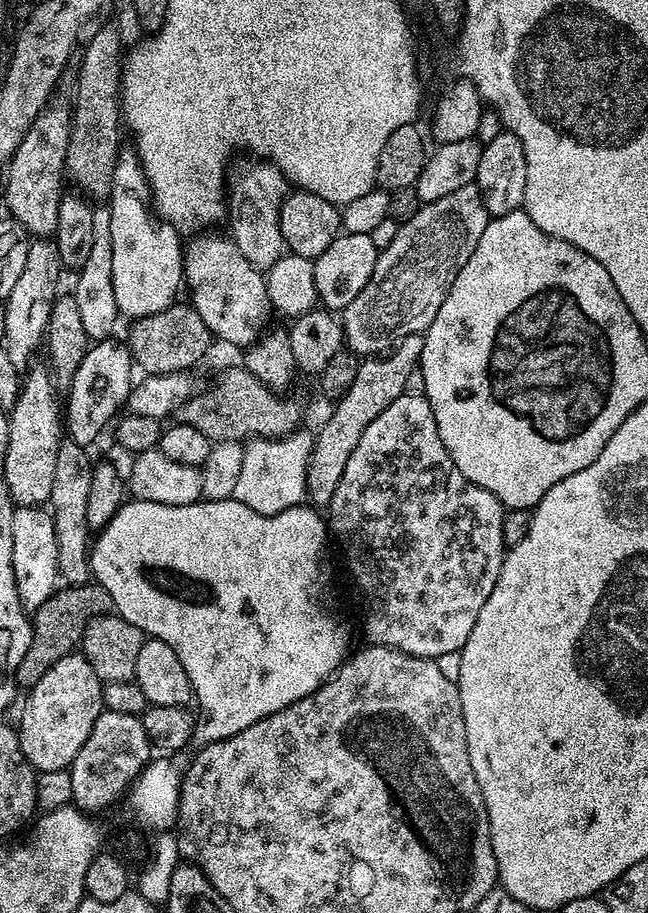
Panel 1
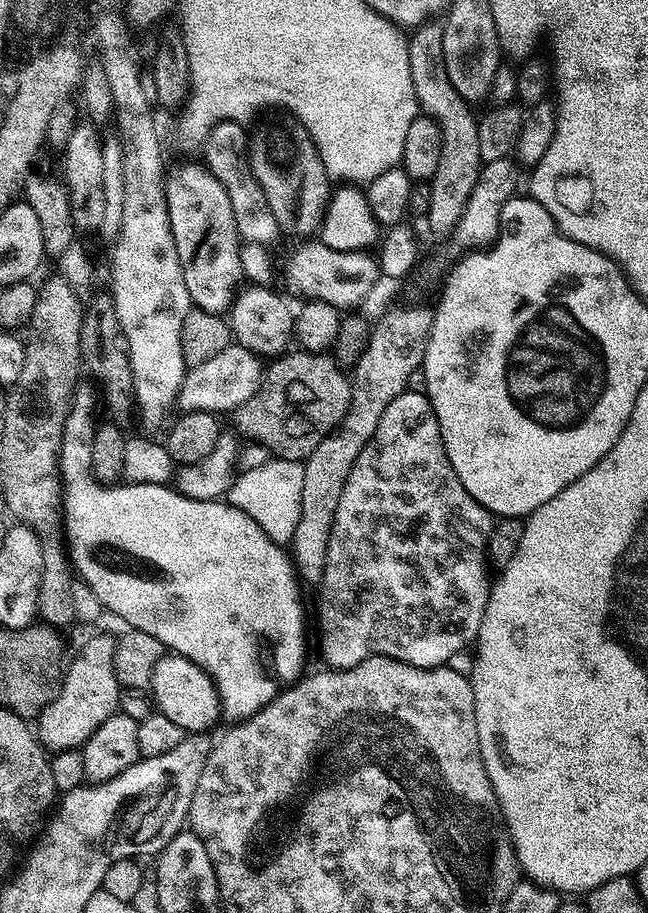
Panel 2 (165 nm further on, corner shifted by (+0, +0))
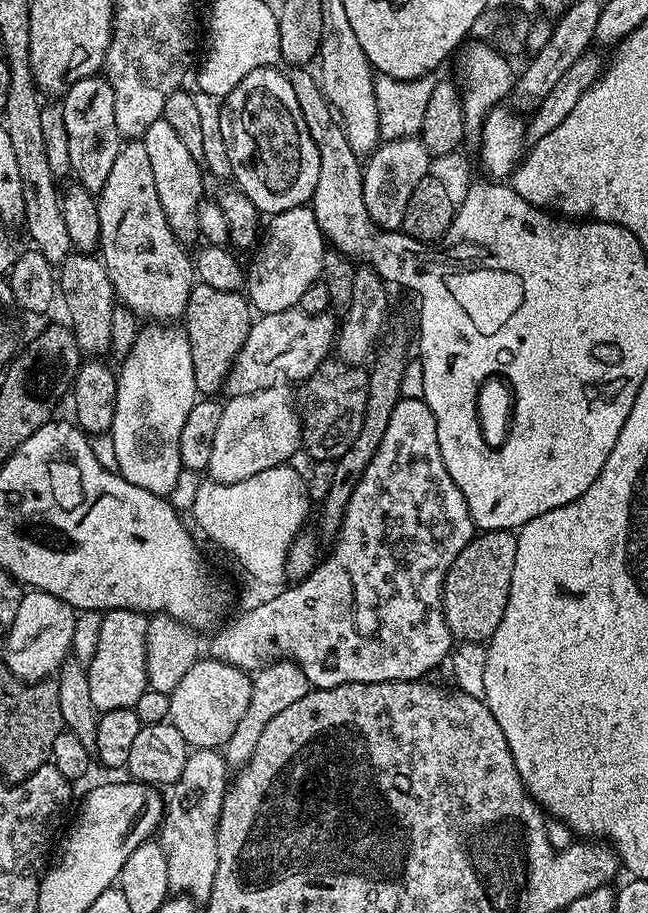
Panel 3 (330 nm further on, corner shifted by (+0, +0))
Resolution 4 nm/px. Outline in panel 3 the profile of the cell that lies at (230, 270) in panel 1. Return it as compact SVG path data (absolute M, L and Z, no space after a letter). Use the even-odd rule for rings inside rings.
M162 118L149 126L142 139L146 146L146 154L150 157L150 166L154 170L154 187L158 190L158 200L166 210L166 218L170 222L172 233L182 242L197 238L200 231L199 202L206 196L205 173L202 171L197 153L184 145L182 138L178 138L174 126L170 126L170 122Z

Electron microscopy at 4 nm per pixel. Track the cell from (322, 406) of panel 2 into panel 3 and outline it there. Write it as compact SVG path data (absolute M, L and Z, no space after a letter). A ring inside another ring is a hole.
M329 358L303 381L301 388L304 389L300 394L298 392L298 411L303 447L316 462L334 462L346 454L350 446L354 446L358 430L362 430L368 397L367 371L363 367L346 364L339 358Z

